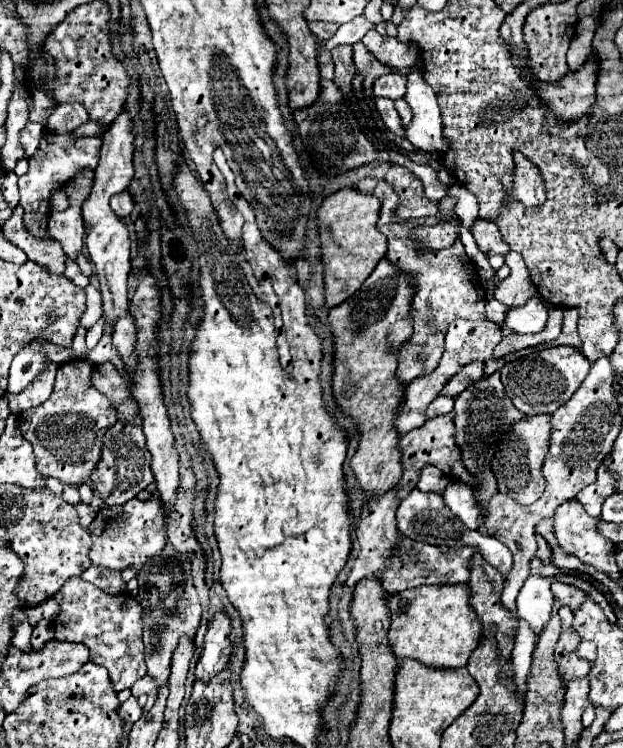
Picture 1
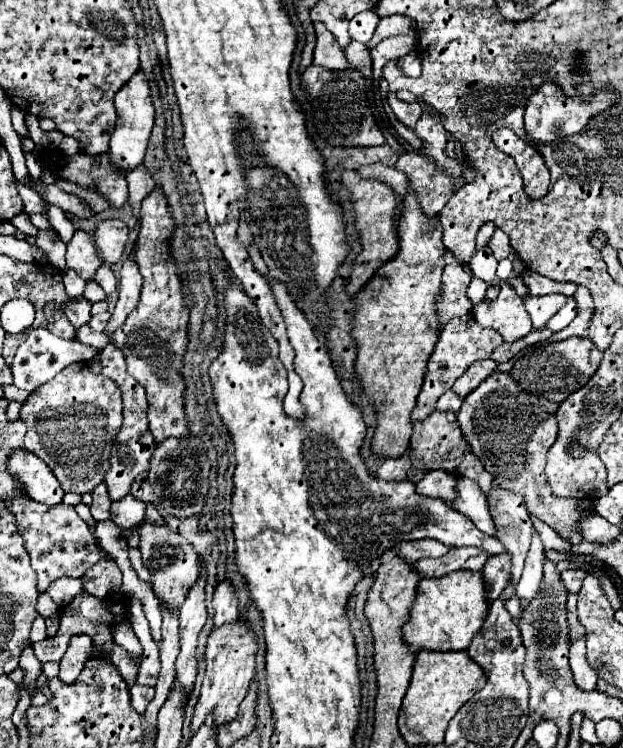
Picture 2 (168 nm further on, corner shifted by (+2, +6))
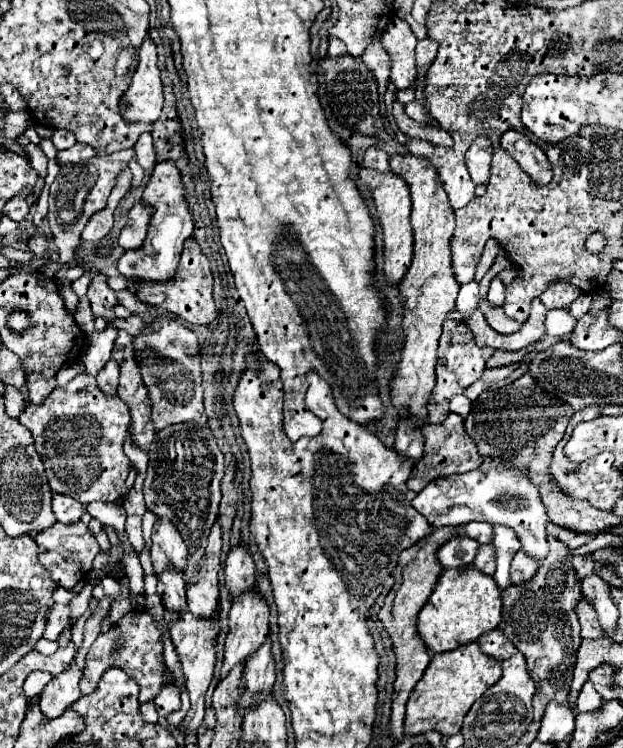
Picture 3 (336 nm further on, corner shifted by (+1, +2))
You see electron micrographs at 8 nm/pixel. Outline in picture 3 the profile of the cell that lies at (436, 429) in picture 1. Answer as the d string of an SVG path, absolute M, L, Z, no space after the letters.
M449 413L441 425L425 423L421 427L421 431L425 435L425 453L417 461L417 465L415 465L415 469L407 481L408 489L415 493L419 493L426 485L435 479L439 479L439 477L449 477L455 473L467 473L471 469L477 469L483 463L483 457L477 453L475 441L471 441L471 437L467 437L467 433L465 433L461 415Z

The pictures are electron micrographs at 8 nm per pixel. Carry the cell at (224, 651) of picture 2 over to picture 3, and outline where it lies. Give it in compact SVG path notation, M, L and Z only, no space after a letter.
M251 589L233 601L229 613L229 635L225 639L225 661L221 677L225 677L237 663L247 661L259 649L269 633L269 605L259 589Z

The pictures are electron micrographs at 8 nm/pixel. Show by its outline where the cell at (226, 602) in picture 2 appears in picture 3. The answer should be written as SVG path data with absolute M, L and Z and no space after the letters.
M243 543L231 547L225 561L225 581L233 599L255 585L255 561Z

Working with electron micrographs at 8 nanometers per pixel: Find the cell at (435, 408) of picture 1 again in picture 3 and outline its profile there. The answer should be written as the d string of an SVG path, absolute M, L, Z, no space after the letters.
M465 395L453 397L449 405L451 405L451 411L457 413L457 415L461 415L461 417L467 417L467 413L469 413L469 409L471 409L471 401L469 401Z

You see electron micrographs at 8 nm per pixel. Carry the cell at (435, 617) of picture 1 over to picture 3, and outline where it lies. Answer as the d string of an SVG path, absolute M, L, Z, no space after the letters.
M467 565L459 569L445 569L439 585L431 593L427 605L419 613L419 635L435 653L453 651L457 645L477 641L483 633L497 629L501 623L501 591L491 575Z

